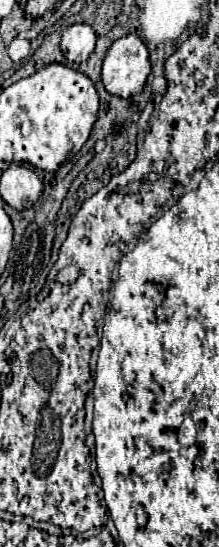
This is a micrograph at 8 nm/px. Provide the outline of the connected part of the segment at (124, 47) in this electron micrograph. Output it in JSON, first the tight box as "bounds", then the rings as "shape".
{"bounds":[102,34,150,98],"shape":[[[126,34],[106,52],[102,82],[110,94],[130,98],[142,92],[150,70],[150,54],[144,40],[138,34]]]}

